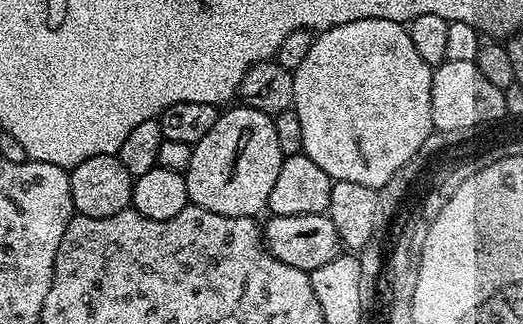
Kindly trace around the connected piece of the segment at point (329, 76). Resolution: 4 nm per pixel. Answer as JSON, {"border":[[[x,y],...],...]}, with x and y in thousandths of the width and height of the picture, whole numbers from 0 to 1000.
{"border":[[[683,59],[675,71],[652,71],[644,83],[620,90],[597,123],[591,157],[583,167],[581,188],[576,191],[576,207],[568,207],[560,222],[564,231],[560,244],[560,306],[564,309],[560,333],[568,367],[576,367],[579,469],[587,475],[591,491],[598,491],[598,503],[606,503],[606,515],[614,515],[614,528],[621,528],[621,540],[633,546],[635,562],[690,565],[696,577],[723,590],[736,565],[744,565],[746,556],[757,552],[769,537],[776,506],[792,485],[801,481],[805,441],[813,441],[813,429],[820,429],[820,417],[834,407],[828,380],[828,330],[824,327],[826,204],[816,201],[813,182],[805,182],[805,170],[797,170],[797,157],[790,145],[790,120],[782,120],[776,86],[761,65]]]}

